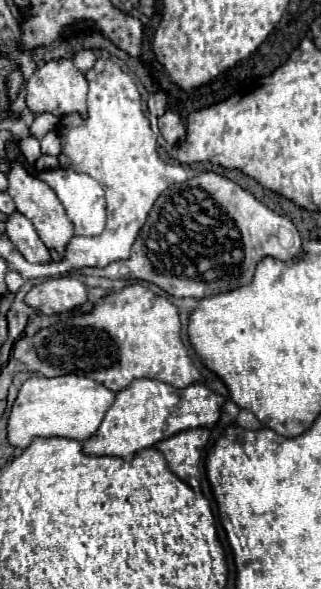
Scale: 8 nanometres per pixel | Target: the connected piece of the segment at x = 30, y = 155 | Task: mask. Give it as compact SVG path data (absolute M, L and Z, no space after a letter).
M34 136L24 138L24 140L20 142L20 151L29 164L34 164L41 156L41 147L40 144L38 144L38 138L34 138Z

